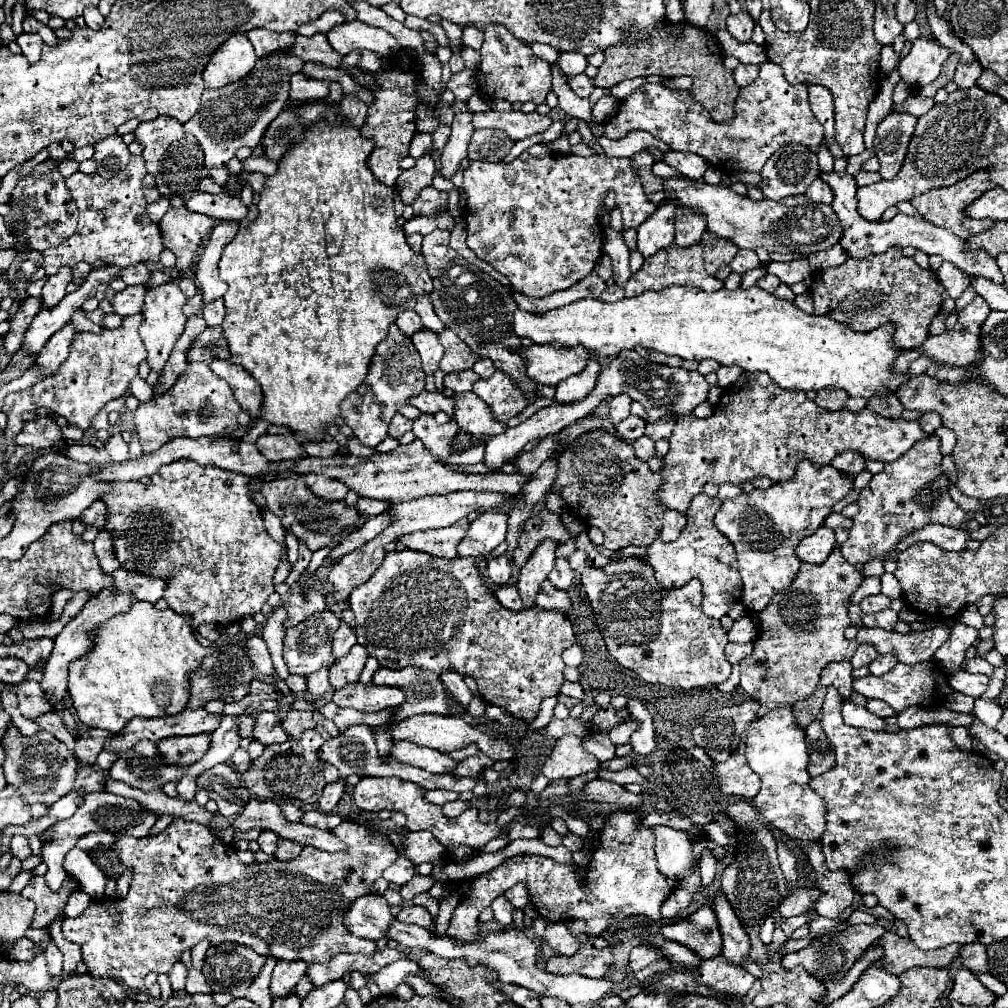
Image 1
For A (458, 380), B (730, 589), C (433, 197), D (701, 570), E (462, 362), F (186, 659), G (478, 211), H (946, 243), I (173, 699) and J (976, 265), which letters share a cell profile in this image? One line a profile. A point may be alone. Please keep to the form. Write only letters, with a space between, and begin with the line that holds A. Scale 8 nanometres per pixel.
A
B D
C
E
F I
G
H J

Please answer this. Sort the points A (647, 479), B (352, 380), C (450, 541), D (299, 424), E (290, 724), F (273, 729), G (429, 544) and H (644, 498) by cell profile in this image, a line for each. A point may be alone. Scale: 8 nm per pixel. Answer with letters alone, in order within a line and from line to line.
A H
B D
C G
E
F

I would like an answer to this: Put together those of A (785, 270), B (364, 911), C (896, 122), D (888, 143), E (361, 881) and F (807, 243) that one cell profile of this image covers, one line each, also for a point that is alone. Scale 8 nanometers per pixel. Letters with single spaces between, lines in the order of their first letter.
A
B
C D
E
F

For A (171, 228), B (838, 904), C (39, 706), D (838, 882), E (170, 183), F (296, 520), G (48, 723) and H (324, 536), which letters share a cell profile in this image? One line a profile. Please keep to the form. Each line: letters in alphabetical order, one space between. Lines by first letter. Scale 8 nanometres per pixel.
A
B D
C
E
F H
G

